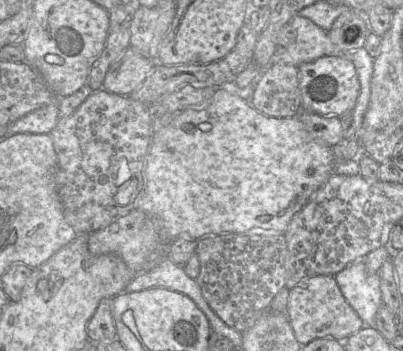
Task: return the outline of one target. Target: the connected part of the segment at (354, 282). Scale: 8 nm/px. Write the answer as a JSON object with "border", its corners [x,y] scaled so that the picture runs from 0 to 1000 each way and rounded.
{"border":[[[886,735],[829,789],[851,843],[903,917],[903,929],[931,934],[933,889],[950,866],[943,792],[935,778],[911,778],[903,735]]]}

